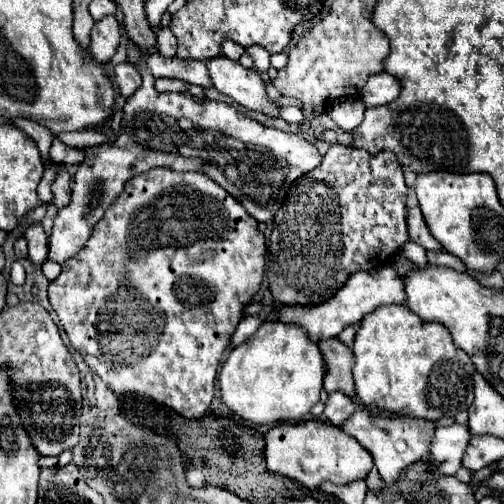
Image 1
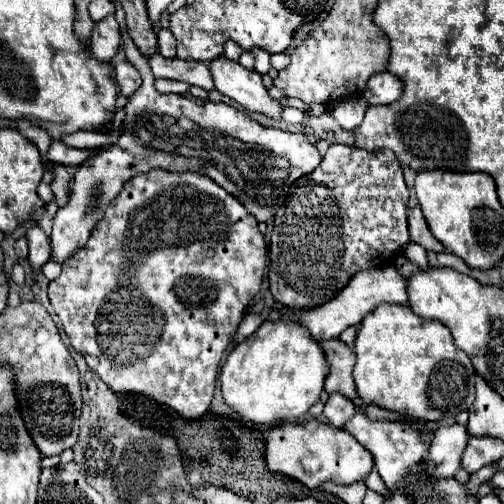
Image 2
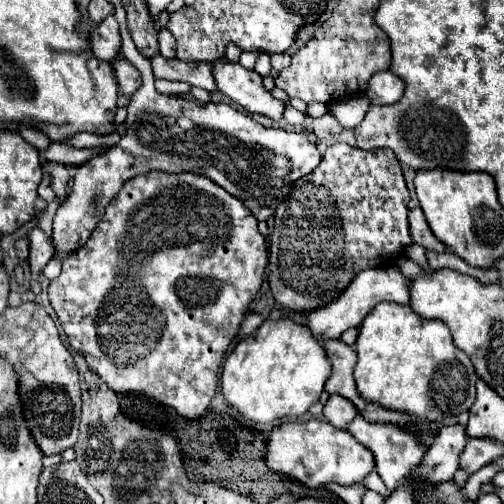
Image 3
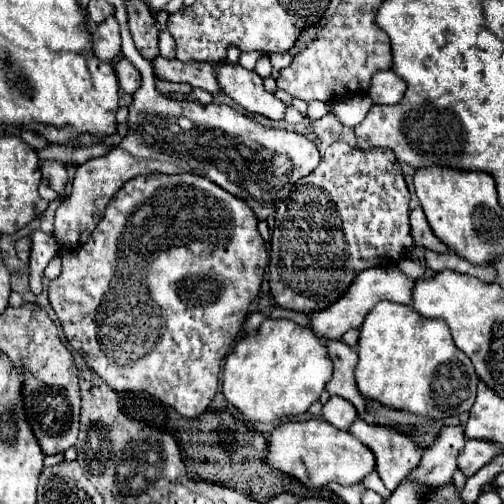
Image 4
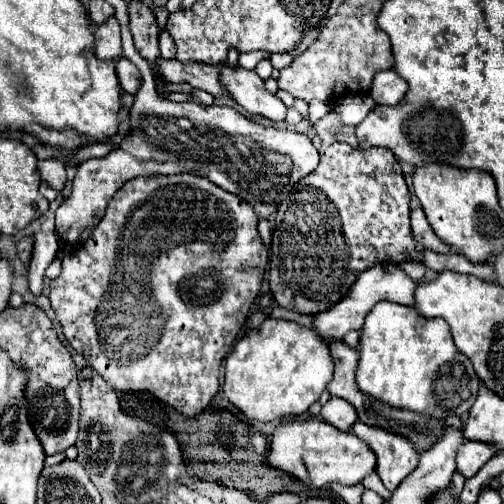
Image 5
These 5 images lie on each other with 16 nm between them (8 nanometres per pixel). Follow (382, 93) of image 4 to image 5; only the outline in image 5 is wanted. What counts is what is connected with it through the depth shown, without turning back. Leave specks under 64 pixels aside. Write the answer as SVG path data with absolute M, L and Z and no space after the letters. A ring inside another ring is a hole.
M384 70L374 76L370 96L376 104L398 104L408 90L408 82L396 70Z

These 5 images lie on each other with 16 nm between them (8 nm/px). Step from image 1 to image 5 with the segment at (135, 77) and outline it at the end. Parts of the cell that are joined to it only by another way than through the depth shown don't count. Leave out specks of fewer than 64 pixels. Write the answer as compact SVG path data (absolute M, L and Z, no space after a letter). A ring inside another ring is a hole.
M120 58L116 62L116 72L118 72L118 80L120 80L122 90L128 94L136 94L138 88L142 86L140 70L128 58Z

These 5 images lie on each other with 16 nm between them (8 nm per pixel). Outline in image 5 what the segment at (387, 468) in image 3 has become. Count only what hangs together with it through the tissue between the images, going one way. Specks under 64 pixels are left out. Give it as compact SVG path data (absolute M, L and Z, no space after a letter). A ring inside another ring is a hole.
M356 422L352 432L374 450L378 458L376 474L390 492L396 490L398 484L416 468L420 454L414 450L410 440L404 440L402 436L382 428L366 426L362 422Z

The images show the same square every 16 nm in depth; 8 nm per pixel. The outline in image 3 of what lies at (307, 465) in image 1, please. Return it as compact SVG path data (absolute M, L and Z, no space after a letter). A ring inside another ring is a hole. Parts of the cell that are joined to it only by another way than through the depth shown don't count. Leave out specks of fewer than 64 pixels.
M310 418L306 422L284 422L268 434L266 464L276 472L300 480L308 488L320 488L328 482L350 486L362 482L372 472L374 456L350 432L338 430L324 420Z

